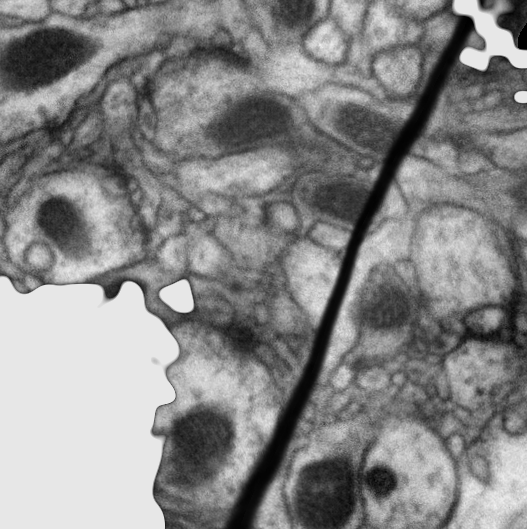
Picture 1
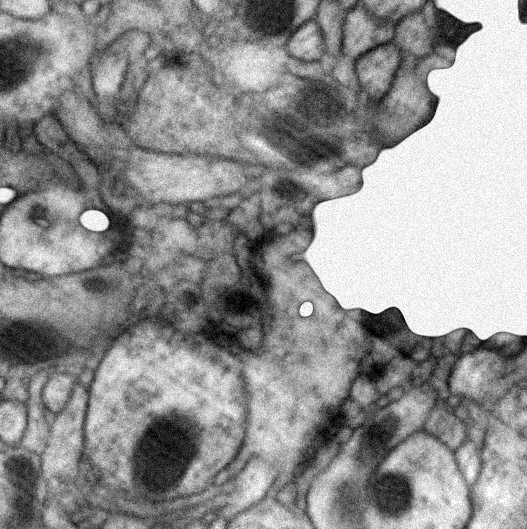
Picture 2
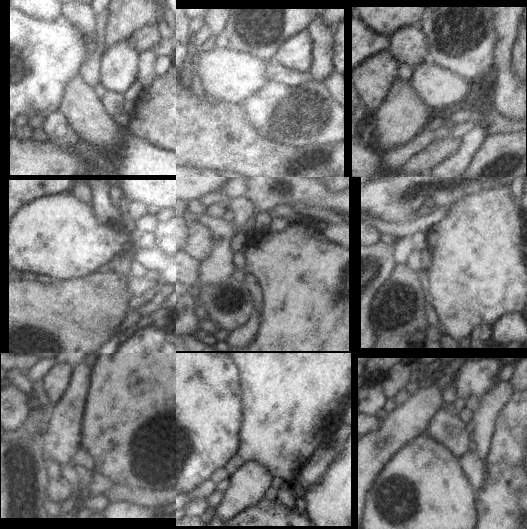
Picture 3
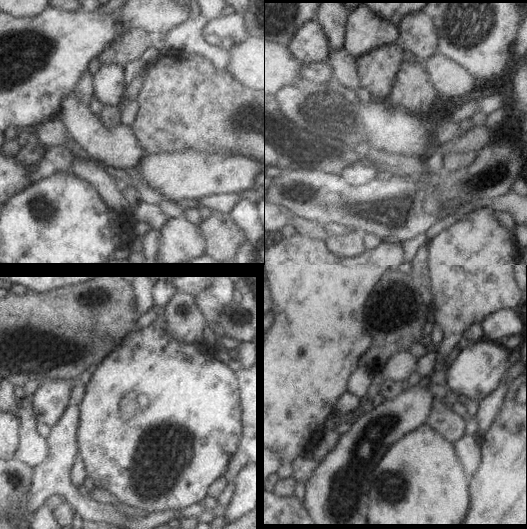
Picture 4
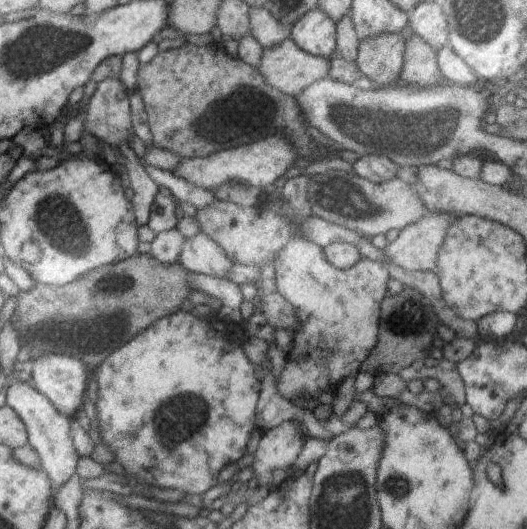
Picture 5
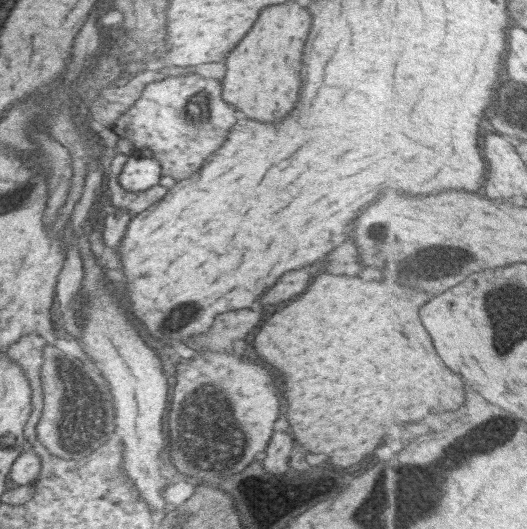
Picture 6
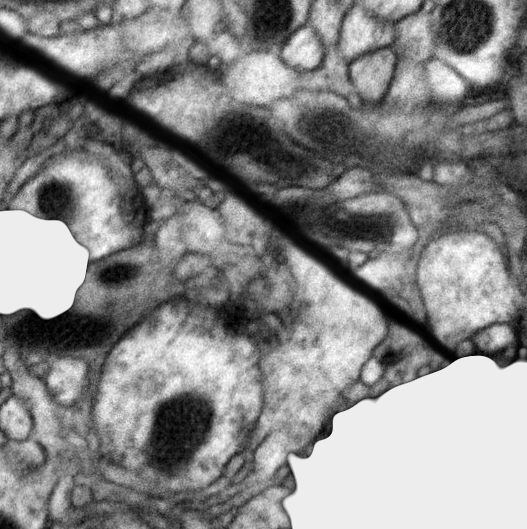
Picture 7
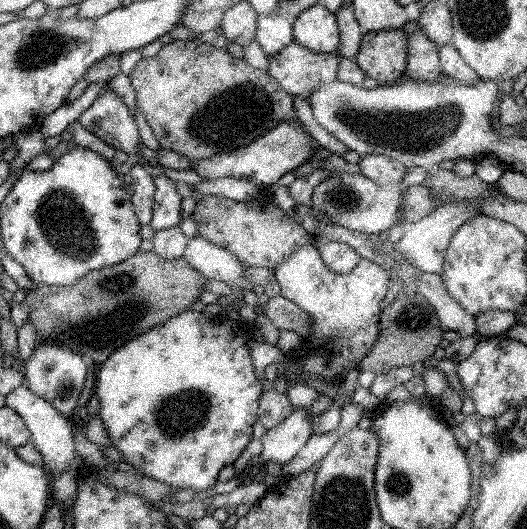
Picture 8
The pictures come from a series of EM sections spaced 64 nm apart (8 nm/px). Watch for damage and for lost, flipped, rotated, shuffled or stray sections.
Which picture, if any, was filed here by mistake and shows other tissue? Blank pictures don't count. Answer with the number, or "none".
6

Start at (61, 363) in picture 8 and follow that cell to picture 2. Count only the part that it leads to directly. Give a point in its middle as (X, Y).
(59, 388)

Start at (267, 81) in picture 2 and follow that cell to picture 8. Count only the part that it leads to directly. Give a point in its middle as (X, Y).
(298, 70)

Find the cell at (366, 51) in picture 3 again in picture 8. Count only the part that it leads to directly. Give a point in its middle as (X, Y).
(377, 11)

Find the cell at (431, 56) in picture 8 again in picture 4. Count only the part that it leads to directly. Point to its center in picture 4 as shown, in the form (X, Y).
(415, 91)

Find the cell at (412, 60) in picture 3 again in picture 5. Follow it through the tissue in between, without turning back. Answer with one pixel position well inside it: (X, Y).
(429, 21)

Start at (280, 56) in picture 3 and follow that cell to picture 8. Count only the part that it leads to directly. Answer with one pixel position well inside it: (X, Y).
(317, 29)

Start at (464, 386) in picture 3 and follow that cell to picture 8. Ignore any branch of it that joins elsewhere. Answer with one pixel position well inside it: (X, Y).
(501, 372)

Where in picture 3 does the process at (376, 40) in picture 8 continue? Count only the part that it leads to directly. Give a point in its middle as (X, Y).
(374, 77)

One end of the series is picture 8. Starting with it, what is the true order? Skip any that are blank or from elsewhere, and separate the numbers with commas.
8, 5, 1, 7, 4, 2, 3

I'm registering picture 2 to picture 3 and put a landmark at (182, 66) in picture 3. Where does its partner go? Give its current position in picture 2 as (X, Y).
(190, 57)

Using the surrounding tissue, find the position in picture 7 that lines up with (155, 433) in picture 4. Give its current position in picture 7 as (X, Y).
(170, 412)

